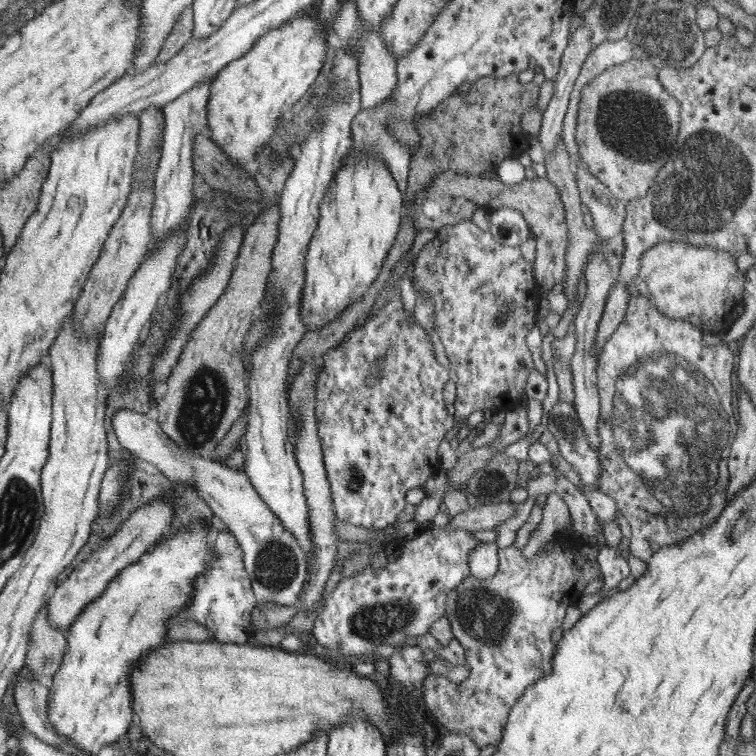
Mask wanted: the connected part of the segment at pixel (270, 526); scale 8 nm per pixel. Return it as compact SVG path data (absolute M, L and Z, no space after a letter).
M123 409L110 419L114 425L114 432L118 437L118 445L131 450L141 459L154 464L172 483L186 484L197 491L212 509L214 515L218 516L230 532L234 533L243 548L244 564L246 571L250 574L251 584L254 586L256 599L260 601L274 601L280 605L294 605L299 597L299 592L305 584L306 555L300 543L296 543L294 535L284 529L284 523L276 517L276 514L268 508L262 497L249 482L249 477L237 470L232 470L226 465L211 460L211 458L195 455L180 448L176 443L162 431L162 427L148 418L146 414L137 413L132 410Z

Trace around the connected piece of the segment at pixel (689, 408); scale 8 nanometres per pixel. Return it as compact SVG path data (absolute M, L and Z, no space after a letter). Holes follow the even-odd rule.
M641 293L637 296L631 296L629 307L627 308L627 314L623 318L623 322L613 333L611 339L609 339L602 350L600 359L597 362L597 390L599 393L599 404L601 406L601 414L598 420L598 437L600 437L599 452L601 458L601 468L603 474L601 476L601 484L599 490L614 498L618 510L628 519L630 524L632 536L631 541L625 543L626 552L631 553L640 558L641 560L648 562L655 552L658 552L662 547L671 547L673 544L680 544L680 541L688 540L689 536L696 535L696 532L700 532L704 527L712 526L712 523L716 522L716 518L719 518L720 514L723 514L723 508L727 502L727 490L728 490L728 454L730 454L730 444L732 440L735 440L736 436L736 418L734 416L734 408L732 408L732 370L734 370L734 354L728 350L728 346L725 344L716 344L716 346L709 346L708 350L704 350L704 362L698 366L698 364L692 364L692 360L682 360L682 358L674 358L674 356L682 356L678 352L662 352L662 362L646 362L646 346L648 350L652 350L654 346L658 346L656 342L656 332L658 328L664 328L664 324L668 324L668 318L664 316L656 307L650 310L650 302L648 298L644 297ZM710 382L716 386L716 392L720 394L720 402L722 402L722 408L718 402L710 400L712 396L712 386Z

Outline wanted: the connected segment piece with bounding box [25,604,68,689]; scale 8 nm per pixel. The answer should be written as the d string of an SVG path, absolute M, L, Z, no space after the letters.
M45 604L36 616L25 666L32 672L34 680L50 689L56 672L63 664L68 643L66 632L60 627L52 627L49 612L50 608Z

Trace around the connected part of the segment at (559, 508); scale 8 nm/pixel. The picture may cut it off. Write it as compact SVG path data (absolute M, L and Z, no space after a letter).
M556 492L547 495L546 504L542 511L543 518L538 527L530 533L528 543L524 547L524 556L528 556L528 560L539 553L541 546L572 527L569 508Z

